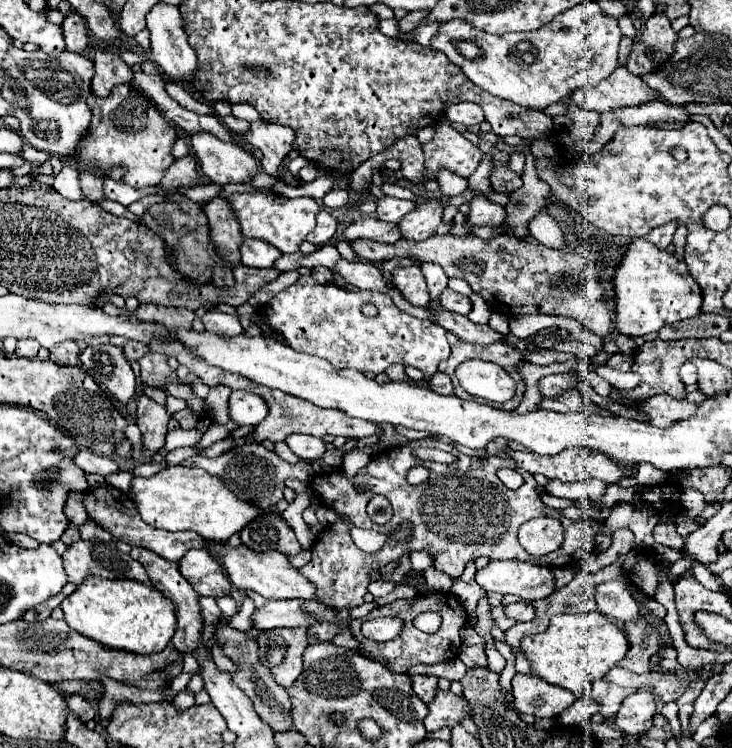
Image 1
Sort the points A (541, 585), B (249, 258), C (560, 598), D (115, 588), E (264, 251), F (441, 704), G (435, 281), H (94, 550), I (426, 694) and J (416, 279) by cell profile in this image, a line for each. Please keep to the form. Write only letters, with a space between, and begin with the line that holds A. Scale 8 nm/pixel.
A
B E
C
D
F
G
H
I
J

